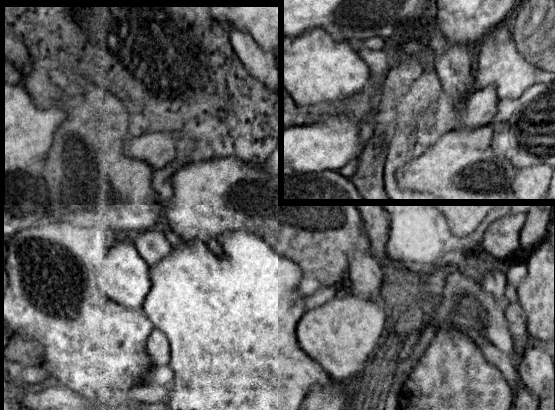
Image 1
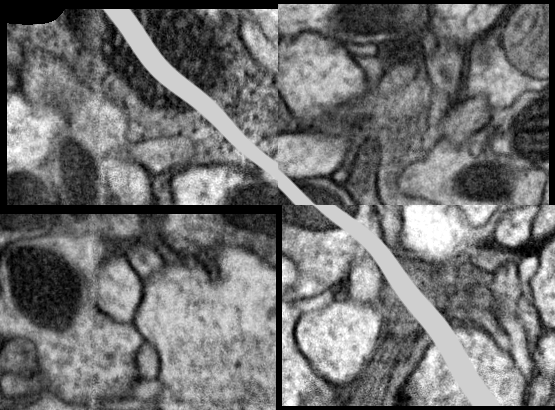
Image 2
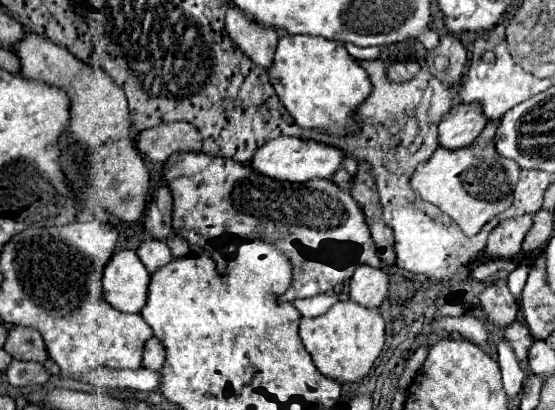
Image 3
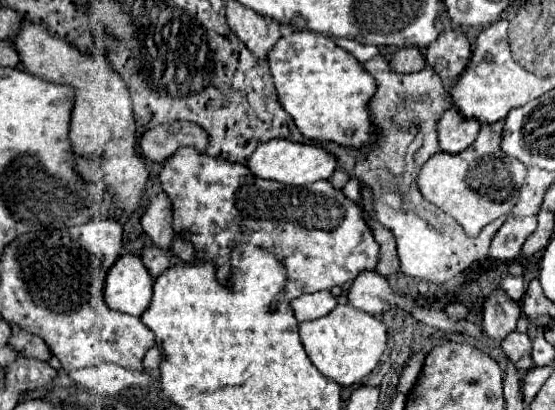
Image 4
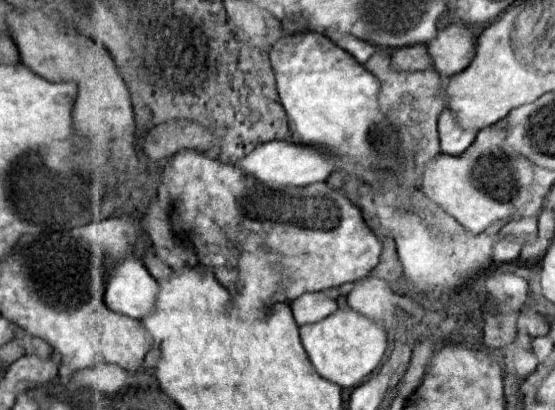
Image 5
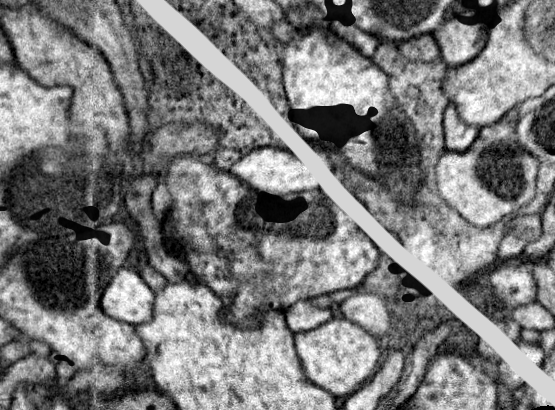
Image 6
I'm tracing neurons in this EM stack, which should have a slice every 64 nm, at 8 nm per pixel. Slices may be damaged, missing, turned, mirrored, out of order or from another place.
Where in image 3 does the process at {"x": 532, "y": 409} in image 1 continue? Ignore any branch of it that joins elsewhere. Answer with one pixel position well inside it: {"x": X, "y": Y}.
{"x": 534, "y": 384}

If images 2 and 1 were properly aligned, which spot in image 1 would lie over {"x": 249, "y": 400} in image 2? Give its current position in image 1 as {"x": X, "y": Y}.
{"x": 262, "y": 386}

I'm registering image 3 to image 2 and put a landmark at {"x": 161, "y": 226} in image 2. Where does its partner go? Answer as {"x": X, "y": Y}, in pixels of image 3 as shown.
{"x": 167, "y": 215}

